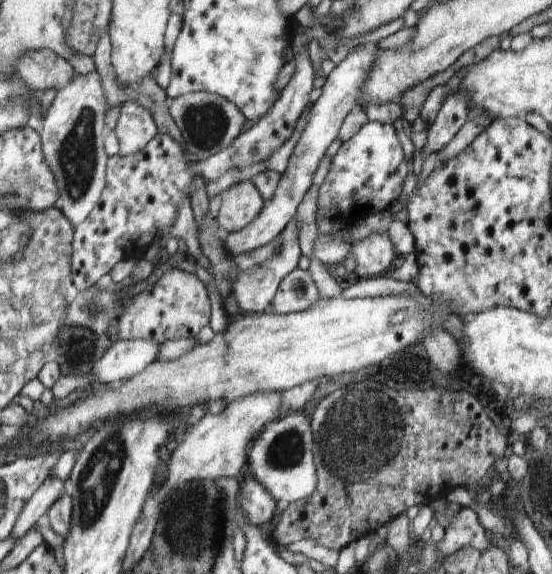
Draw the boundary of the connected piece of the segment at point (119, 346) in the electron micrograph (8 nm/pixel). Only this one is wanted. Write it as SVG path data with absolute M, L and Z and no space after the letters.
M111 339L90 368L90 376L102 384L116 384L156 361L158 343L146 339Z

